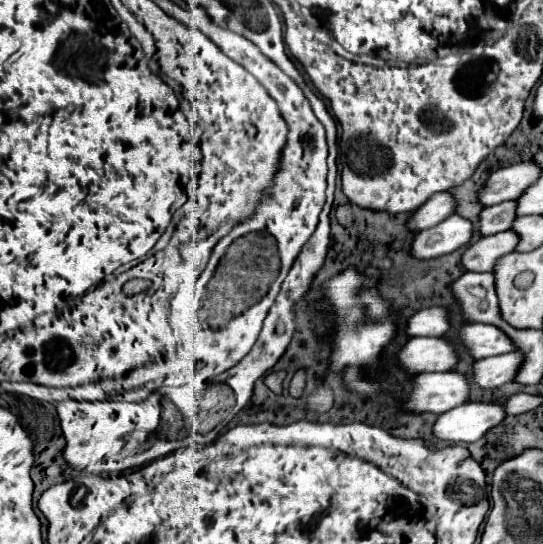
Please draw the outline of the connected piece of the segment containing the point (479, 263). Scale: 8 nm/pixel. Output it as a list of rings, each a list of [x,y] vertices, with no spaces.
[[[504,230],[500,234],[484,236],[464,252],[462,264],[470,272],[492,272],[492,268],[502,256],[516,250],[518,242],[520,236],[514,230]]]

